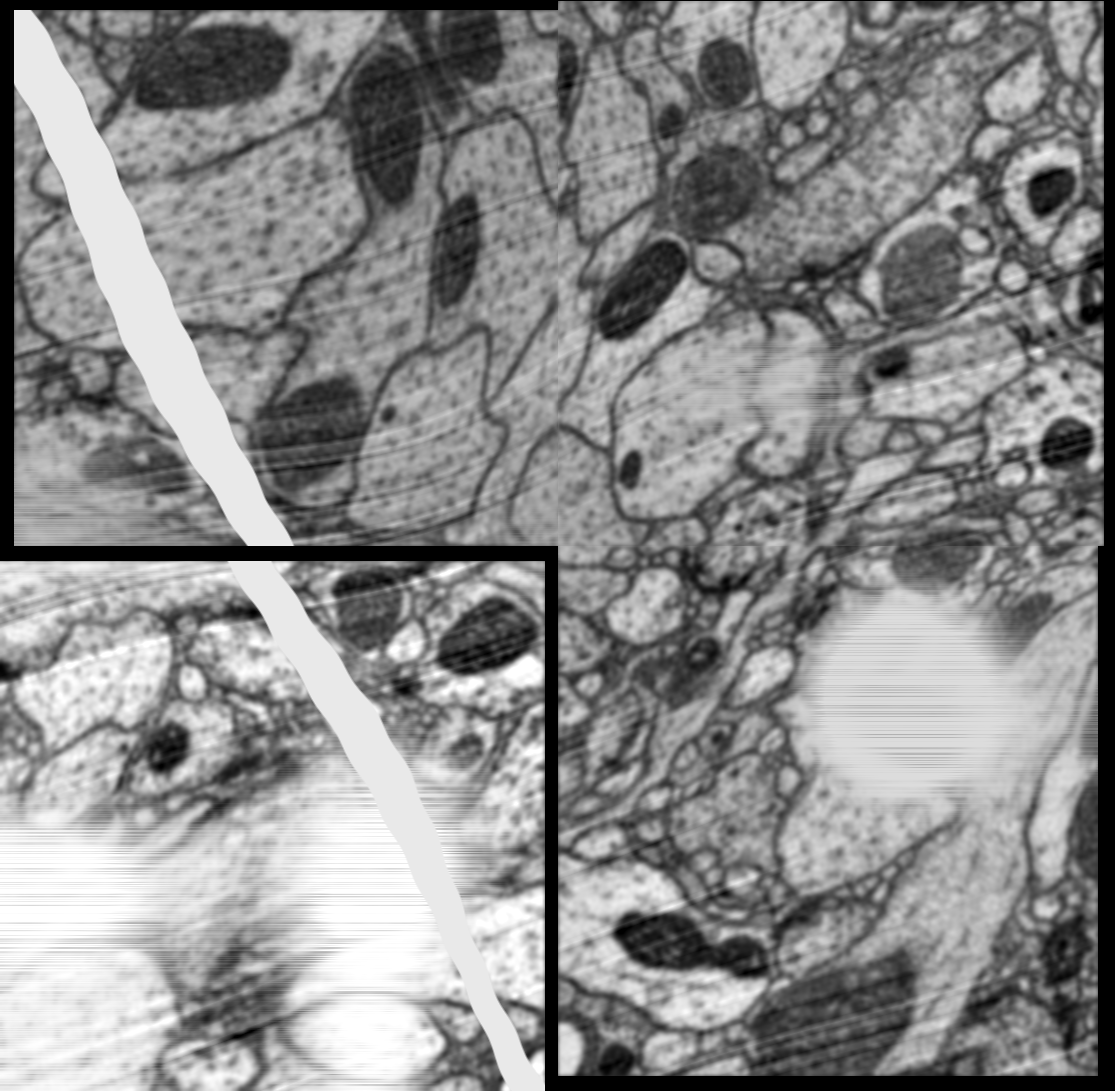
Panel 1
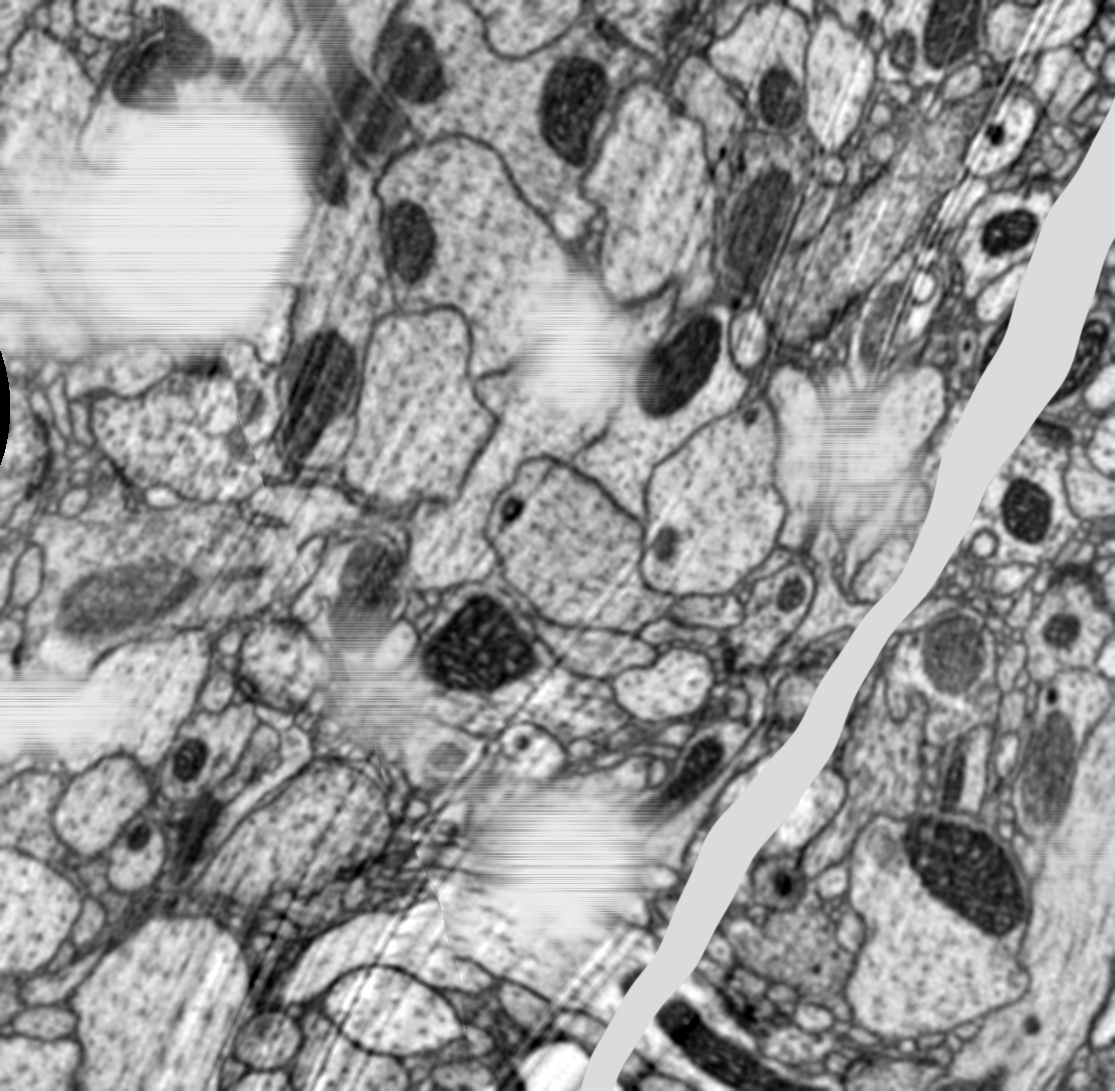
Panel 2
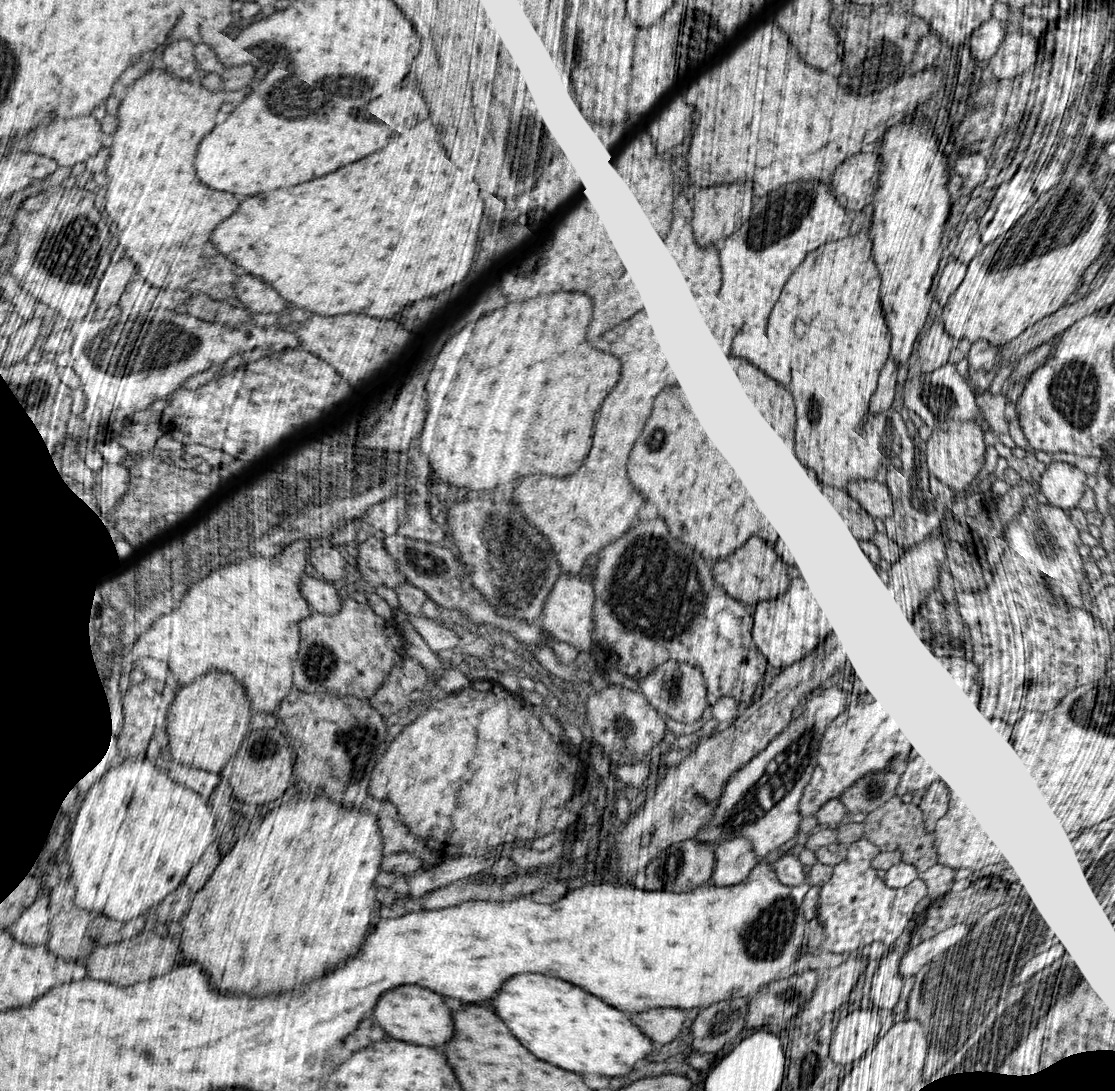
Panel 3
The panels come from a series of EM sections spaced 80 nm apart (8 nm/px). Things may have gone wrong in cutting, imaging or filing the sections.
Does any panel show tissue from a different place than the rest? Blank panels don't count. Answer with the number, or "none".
none

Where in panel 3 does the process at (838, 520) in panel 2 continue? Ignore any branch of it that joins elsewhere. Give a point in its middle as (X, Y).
(934, 350)

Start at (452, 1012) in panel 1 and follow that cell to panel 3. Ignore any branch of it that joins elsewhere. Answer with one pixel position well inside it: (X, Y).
(663, 1026)

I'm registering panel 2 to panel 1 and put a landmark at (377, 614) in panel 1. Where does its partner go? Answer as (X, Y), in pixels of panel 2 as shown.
(370, 600)

